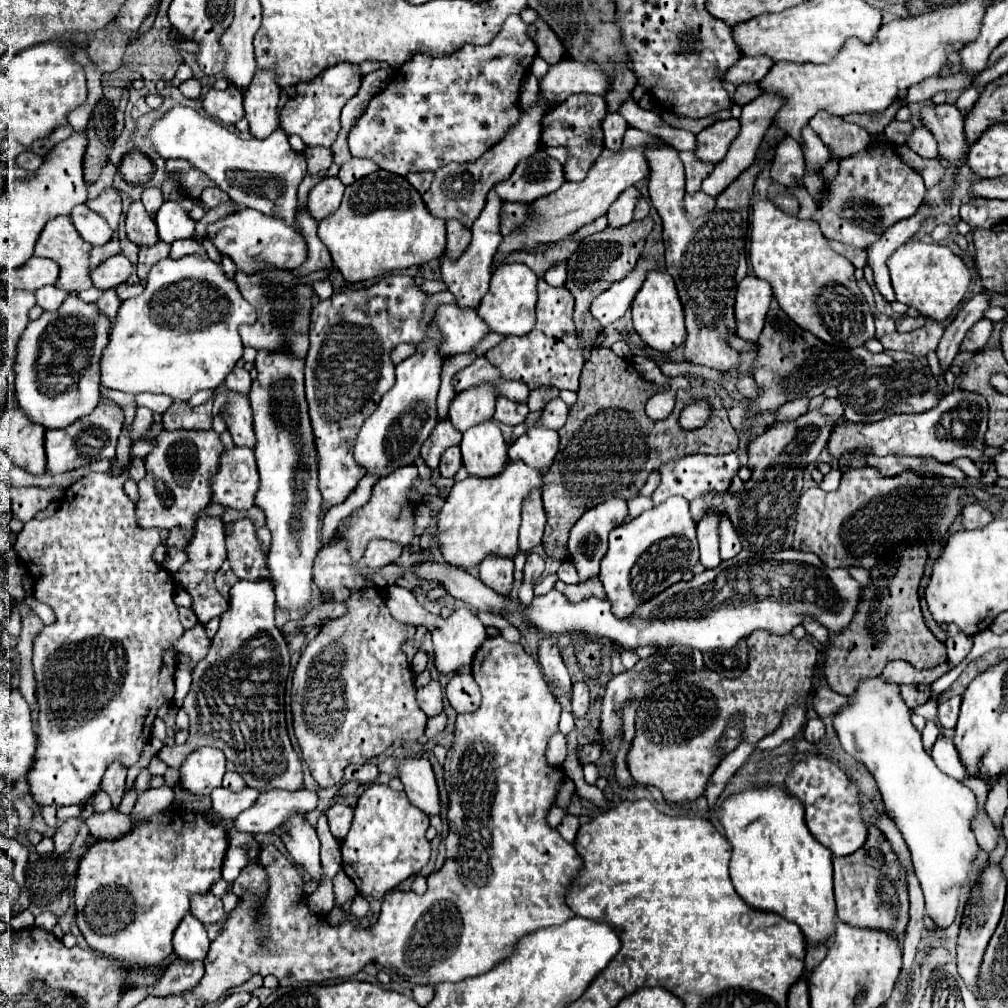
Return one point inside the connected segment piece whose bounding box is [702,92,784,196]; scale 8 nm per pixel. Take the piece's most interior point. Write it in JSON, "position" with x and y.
{"position":[757,115]}

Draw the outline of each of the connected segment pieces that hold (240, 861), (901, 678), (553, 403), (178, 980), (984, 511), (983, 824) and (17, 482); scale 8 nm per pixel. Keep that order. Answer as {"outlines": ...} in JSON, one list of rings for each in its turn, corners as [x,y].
{"outlines":[[[[230,846],[222,866],[222,878],[226,882],[234,882],[240,870],[248,864],[248,848],[246,846]]],[[[892,660],[886,664],[886,668],[882,670],[880,676],[884,680],[888,680],[890,684],[916,684],[916,682],[918,684],[932,684],[934,680],[944,676],[948,670],[950,670],[948,662],[942,662],[932,670],[916,670],[904,660]]],[[[554,398],[546,404],[544,414],[542,414],[542,426],[552,428],[552,430],[560,430],[560,426],[564,426],[566,416],[568,416],[568,408],[560,398]]],[[[174,960],[164,976],[156,982],[156,986],[148,986],[144,988],[146,996],[154,994],[154,996],[170,996],[170,994],[184,994],[188,990],[192,990],[192,986],[196,986],[204,976],[204,964],[202,962],[178,962]]],[[[968,504],[962,510],[962,522],[964,522],[964,526],[968,530],[970,528],[982,528],[982,526],[986,526],[992,520],[994,520],[994,514],[988,508],[980,506],[980,504]]],[[[984,806],[980,808],[980,814],[976,816],[974,834],[976,834],[976,840],[978,840],[980,848],[982,848],[986,854],[992,854],[994,848],[998,846],[998,830],[996,830],[996,826],[992,824],[990,816],[986,814]]],[[[12,468],[8,474],[8,482],[10,486],[34,486],[34,476],[26,474],[20,468]]]]}

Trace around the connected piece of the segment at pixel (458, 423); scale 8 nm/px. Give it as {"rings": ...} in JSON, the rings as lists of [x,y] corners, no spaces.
{"rings":[[[482,382],[478,386],[472,386],[464,392],[458,392],[450,404],[448,418],[454,422],[454,426],[464,432],[468,426],[480,424],[494,416],[494,404],[496,404],[498,388],[490,382]]]}

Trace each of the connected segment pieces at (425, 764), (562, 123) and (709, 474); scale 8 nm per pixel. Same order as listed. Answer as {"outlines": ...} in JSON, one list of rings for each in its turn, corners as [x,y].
{"outlines":[[[[408,756],[398,766],[398,778],[404,784],[408,800],[424,810],[428,816],[440,814],[438,786],[432,772],[432,766],[426,758]]],[[[572,94],[544,116],[542,144],[570,148],[570,158],[564,164],[566,180],[570,180],[570,182],[582,180],[586,176],[586,172],[590,170],[592,162],[600,156],[600,150],[604,148],[604,134],[600,130],[600,122],[604,120],[606,112],[608,112],[606,100],[600,98],[598,94]]],[[[692,454],[688,458],[682,458],[680,462],[672,462],[672,466],[664,466],[664,470],[660,472],[660,486],[656,488],[656,492],[652,494],[654,504],[664,502],[668,496],[680,494],[688,500],[694,500],[696,494],[704,494],[704,492],[724,492],[728,490],[732,478],[736,476],[740,464],[736,454],[724,454],[724,456],[704,456],[704,454]]]]}

